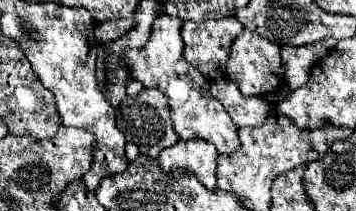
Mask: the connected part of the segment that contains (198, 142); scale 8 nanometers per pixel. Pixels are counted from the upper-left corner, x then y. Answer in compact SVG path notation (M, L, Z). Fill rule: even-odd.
M190 138L190 142L176 142L170 148L160 152L160 166L172 178L180 178L182 172L190 170L198 176L198 180L208 186L208 190L216 188L216 146L204 142L202 138Z

